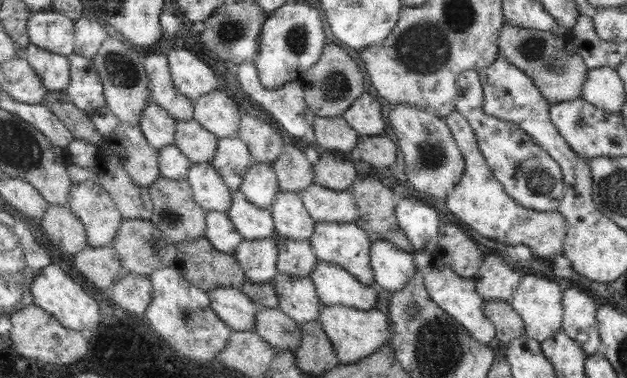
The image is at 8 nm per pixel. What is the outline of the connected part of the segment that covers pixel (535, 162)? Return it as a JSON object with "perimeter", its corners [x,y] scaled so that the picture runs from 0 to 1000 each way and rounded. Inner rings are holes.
{"perimeter":[[[764,188],[735,190],[724,212],[732,254],[729,294],[750,320],[781,450],[804,489],[807,508],[839,550],[858,561],[888,558],[903,505],[895,434],[831,331],[774,294],[774,233]]]}

